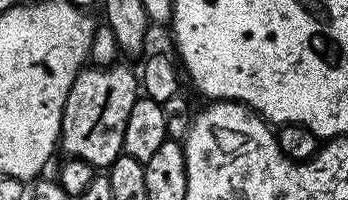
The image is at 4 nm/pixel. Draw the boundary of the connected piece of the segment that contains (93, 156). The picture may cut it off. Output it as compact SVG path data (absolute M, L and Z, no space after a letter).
M123 62L109 68L86 66L82 68L63 106L61 119L60 151L66 157L82 160L94 169L105 170L123 155L123 134L127 130L127 117L131 106L139 98L139 76Z

